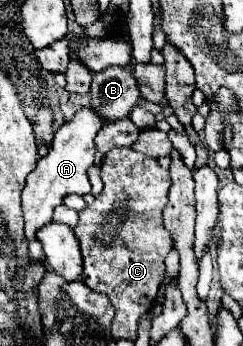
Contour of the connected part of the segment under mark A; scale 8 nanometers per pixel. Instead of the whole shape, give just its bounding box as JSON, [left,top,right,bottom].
[23,108,105,260]

